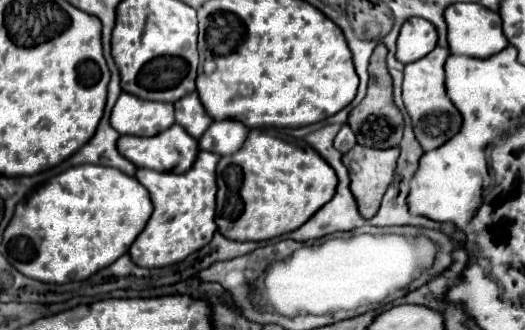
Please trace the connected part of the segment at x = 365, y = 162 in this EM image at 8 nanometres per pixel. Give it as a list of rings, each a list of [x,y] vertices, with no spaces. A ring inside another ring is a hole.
[[[356,144],[342,156],[342,164],[350,172],[350,190],[362,218],[372,218],[378,212],[380,200],[394,178],[398,154],[398,148],[374,150]]]

